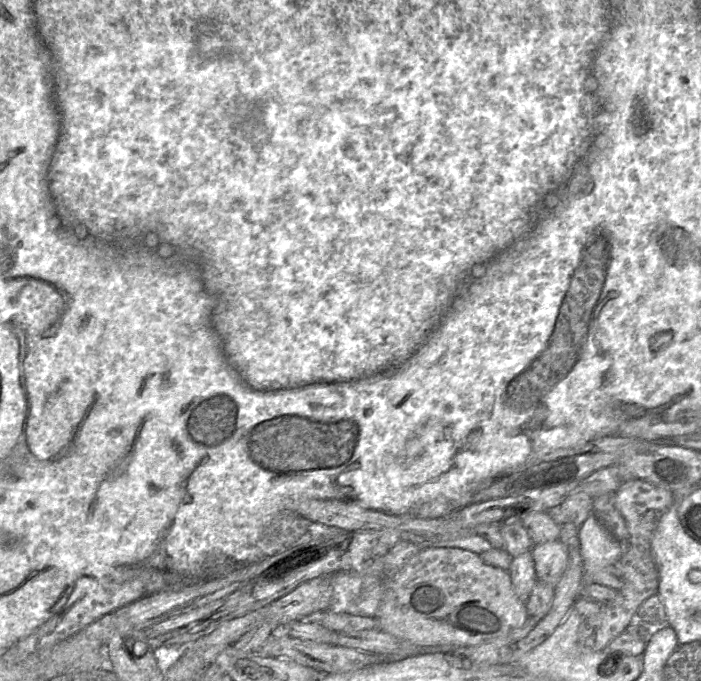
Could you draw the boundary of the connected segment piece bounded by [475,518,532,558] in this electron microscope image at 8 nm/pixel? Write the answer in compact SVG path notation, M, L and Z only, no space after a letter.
M517 518L479 524L475 533L487 539L493 547L504 548L513 558L532 548L529 534Z

